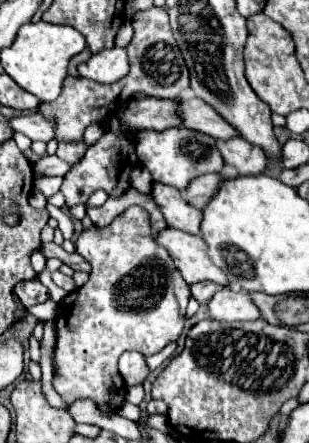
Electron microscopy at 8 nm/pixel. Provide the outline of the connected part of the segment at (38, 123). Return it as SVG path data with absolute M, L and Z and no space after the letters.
M32 114L32 116L14 116L8 120L10 128L14 132L22 132L30 140L42 140L48 142L54 138L54 126L50 120L46 120L42 114Z

